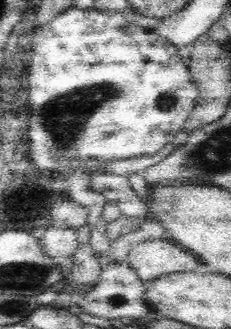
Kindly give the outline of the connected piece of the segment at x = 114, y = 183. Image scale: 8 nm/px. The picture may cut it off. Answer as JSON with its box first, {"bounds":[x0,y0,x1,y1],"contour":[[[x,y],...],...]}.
{"bounds":[88,173,148,218],"contour":[[[93,173],[88,184],[100,192],[107,201],[115,203],[121,214],[129,218],[144,218],[148,210],[146,203],[130,187],[129,176]]]}

